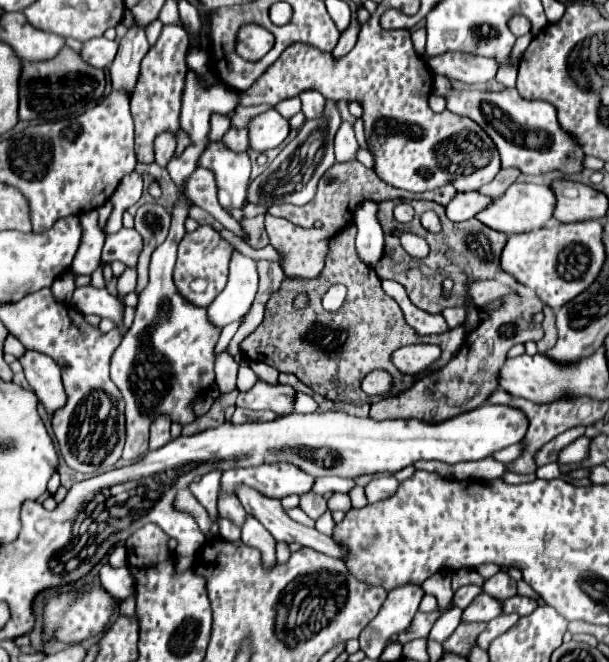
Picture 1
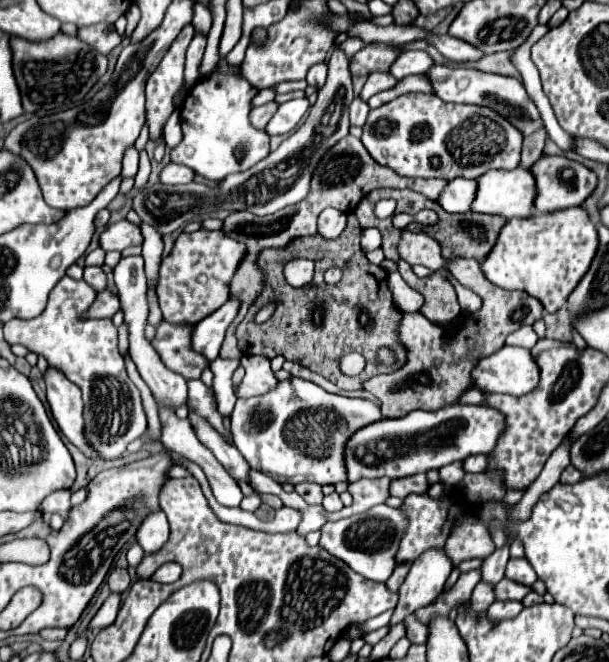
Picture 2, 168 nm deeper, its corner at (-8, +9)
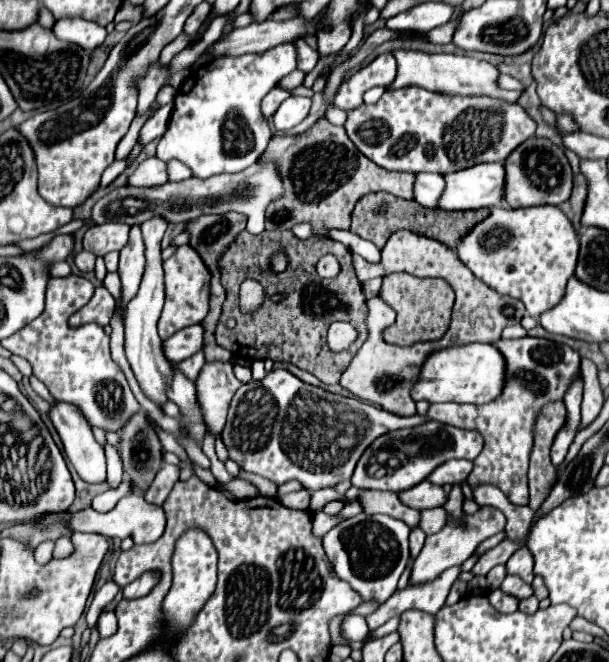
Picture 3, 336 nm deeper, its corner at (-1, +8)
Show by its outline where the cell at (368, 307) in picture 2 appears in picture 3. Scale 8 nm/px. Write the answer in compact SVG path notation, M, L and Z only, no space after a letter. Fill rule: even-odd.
M242 232L238 240L228 248L228 252L220 260L222 268L222 284L228 292L228 298L224 302L224 312L216 328L216 342L224 348L228 348L236 358L242 360L264 360L270 358L274 362L290 362L302 370L308 370L316 378L320 378L324 384L338 384L344 368L350 364L352 356L360 350L360 342L368 338L366 318L368 318L368 306L362 292L362 286L358 282L356 270L352 266L352 252L338 240L332 238L310 238L300 240L292 232L262 232L262 234L250 234ZM284 252L288 256L288 268L280 274L270 268L270 260L274 254ZM334 254L342 266L342 272L332 280L322 280L316 274L316 262L326 256ZM256 278L268 296L282 294L282 302L272 302L270 298L264 302L264 306L248 316L242 316L238 312L238 290L242 280ZM236 318L234 328L226 328L226 320ZM332 322L350 322L358 328L360 336L358 342L354 342L346 352L332 352L326 346L326 330Z

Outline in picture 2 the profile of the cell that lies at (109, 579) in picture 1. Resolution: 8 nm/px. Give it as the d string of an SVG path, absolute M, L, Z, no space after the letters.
M111 593L109 599L103 603L103 607L101 607L101 609L97 611L97 615L93 617L93 621L91 621L89 627L99 627L99 629L109 627L109 625L115 621L115 617L117 617L119 603L121 603L121 595L119 595L119 593Z

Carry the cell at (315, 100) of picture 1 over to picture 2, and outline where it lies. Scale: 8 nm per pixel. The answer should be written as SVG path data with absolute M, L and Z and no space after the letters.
M315 63L315 65L307 71L307 83L309 83L309 85L323 87L325 77L327 77L327 63Z

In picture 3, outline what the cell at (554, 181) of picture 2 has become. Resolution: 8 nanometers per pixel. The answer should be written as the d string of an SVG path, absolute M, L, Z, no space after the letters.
M530 138L520 148L508 156L506 166L506 204L510 208L524 206L542 206L542 204L562 204L572 196L572 168L560 146L552 144L546 138Z

